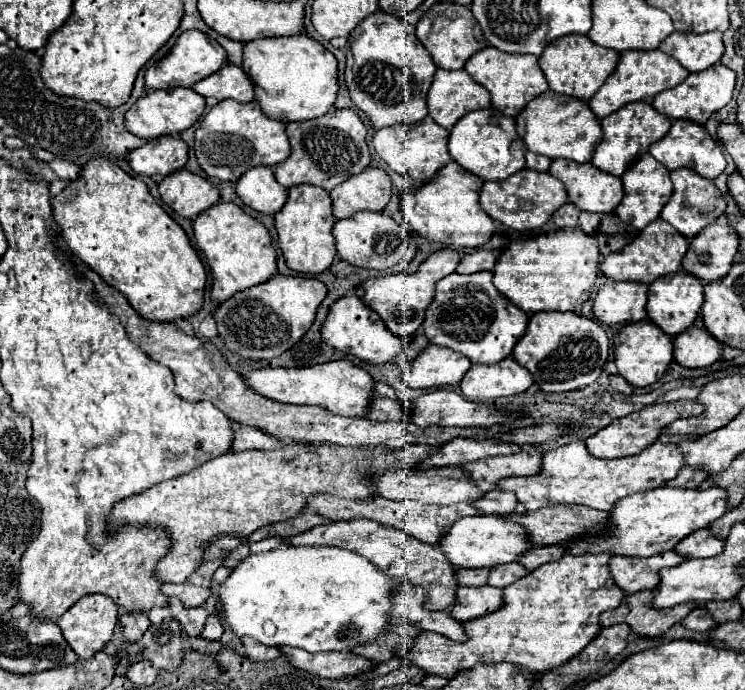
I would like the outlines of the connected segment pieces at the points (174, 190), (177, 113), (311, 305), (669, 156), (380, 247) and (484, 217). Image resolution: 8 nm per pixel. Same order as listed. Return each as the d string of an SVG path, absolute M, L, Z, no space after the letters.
M188 170L168 174L158 184L158 192L162 202L168 208L172 208L172 212L184 218L194 218L220 200L216 186L212 186L206 178L196 176Z
M172 88L172 90L148 90L126 114L126 130L138 138L154 140L168 134L180 134L190 128L204 112L204 98L192 88Z
M278 274L264 284L252 286L248 290L234 294L232 298L224 300L218 306L214 320L216 320L218 334L224 338L226 348L230 348L232 352L236 352L244 358L254 358L254 360L274 358L274 356L280 356L282 352L286 352L288 348L292 348L310 330L314 316L316 316L316 310L324 298L326 298L326 286L320 280L304 278L304 276L282 276L282 274Z
M674 120L668 134L660 142L654 142L654 146L650 146L650 154L658 162L662 162L670 172L678 168L690 168L708 180L714 180L726 168L726 158L720 146L712 140L704 126L694 124L690 120Z
M356 212L346 220L338 220L334 226L336 250L344 262L350 262L358 268L386 270L398 262L412 262L416 256L416 246L402 226L384 212Z
M452 160L438 170L434 180L416 192L404 192L400 198L400 208L416 234L452 248L478 248L484 246L496 232L494 220L478 204L482 184L482 178L462 170L462 166Z

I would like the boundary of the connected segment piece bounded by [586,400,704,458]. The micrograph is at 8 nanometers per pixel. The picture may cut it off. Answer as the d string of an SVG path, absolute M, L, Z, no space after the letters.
M678 400L672 404L652 404L642 408L640 412L632 412L624 418L612 420L610 426L598 430L594 436L586 438L588 452L598 458L622 458L622 456L634 456L640 454L644 448L648 448L658 436L662 434L664 428L668 428L674 420L678 418L690 418L690 416L700 416L704 412L704 406L696 400Z

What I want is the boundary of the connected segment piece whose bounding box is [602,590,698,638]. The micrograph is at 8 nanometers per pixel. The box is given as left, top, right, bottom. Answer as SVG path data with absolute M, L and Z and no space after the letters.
M652 590L626 596L620 608L610 610L602 616L602 626L626 622L632 626L632 632L656 638L662 636L674 624L678 624L682 618L686 618L686 614L690 614L694 608L698 608L698 604L688 602L682 606L674 606L670 610L658 610L652 606L652 600L654 600Z

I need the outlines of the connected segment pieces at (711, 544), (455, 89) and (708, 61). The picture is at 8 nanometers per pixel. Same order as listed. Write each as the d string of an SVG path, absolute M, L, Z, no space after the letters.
M702 528L686 536L674 550L684 558L712 558L724 550L724 540L714 538L708 528Z
M436 70L428 90L428 112L442 128L450 130L464 114L488 106L490 94L466 70Z
M672 32L658 48L674 56L688 72L702 72L714 66L724 54L722 32Z

